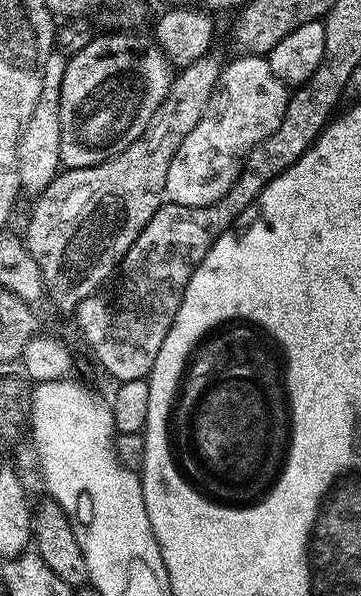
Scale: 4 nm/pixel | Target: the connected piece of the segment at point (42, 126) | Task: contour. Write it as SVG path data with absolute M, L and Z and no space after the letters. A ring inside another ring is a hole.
M55 52L48 56L48 64L44 64L44 84L40 84L40 97L36 100L36 108L32 108L32 120L28 120L18 145L18 167L23 187L41 188L47 186L60 173L62 166L58 155L62 143L60 88L64 84L67 61L65 53Z

